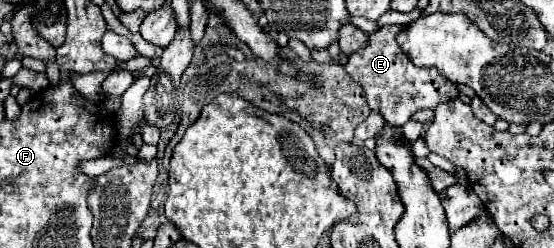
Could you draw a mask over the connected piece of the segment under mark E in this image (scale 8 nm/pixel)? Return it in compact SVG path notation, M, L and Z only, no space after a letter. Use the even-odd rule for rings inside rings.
M389 25L367 33L367 45L349 55L345 71L351 79L363 85L367 103L373 111L379 111L389 125L403 127L417 109L435 109L439 103L459 97L459 89L443 77L437 67L413 65L409 55L401 51L401 45L397 43L399 31L403 31L403 25Z

